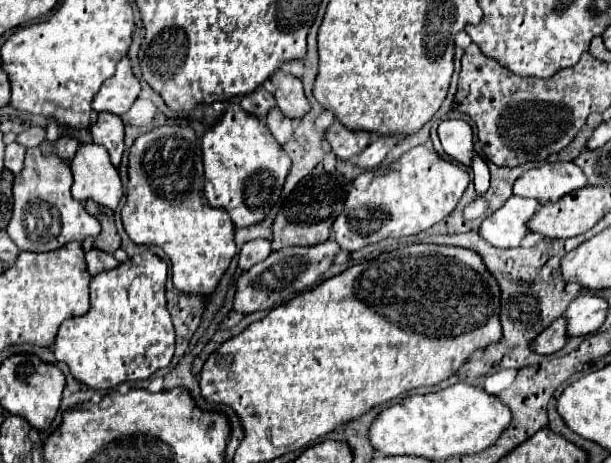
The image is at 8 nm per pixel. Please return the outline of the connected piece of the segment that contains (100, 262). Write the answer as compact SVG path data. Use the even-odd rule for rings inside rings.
M91 248L89 252L85 252L85 260L87 260L87 268L89 268L91 276L95 276L95 274L99 274L103 270L115 268L119 264L113 254L107 254L107 252L97 250L97 248Z

